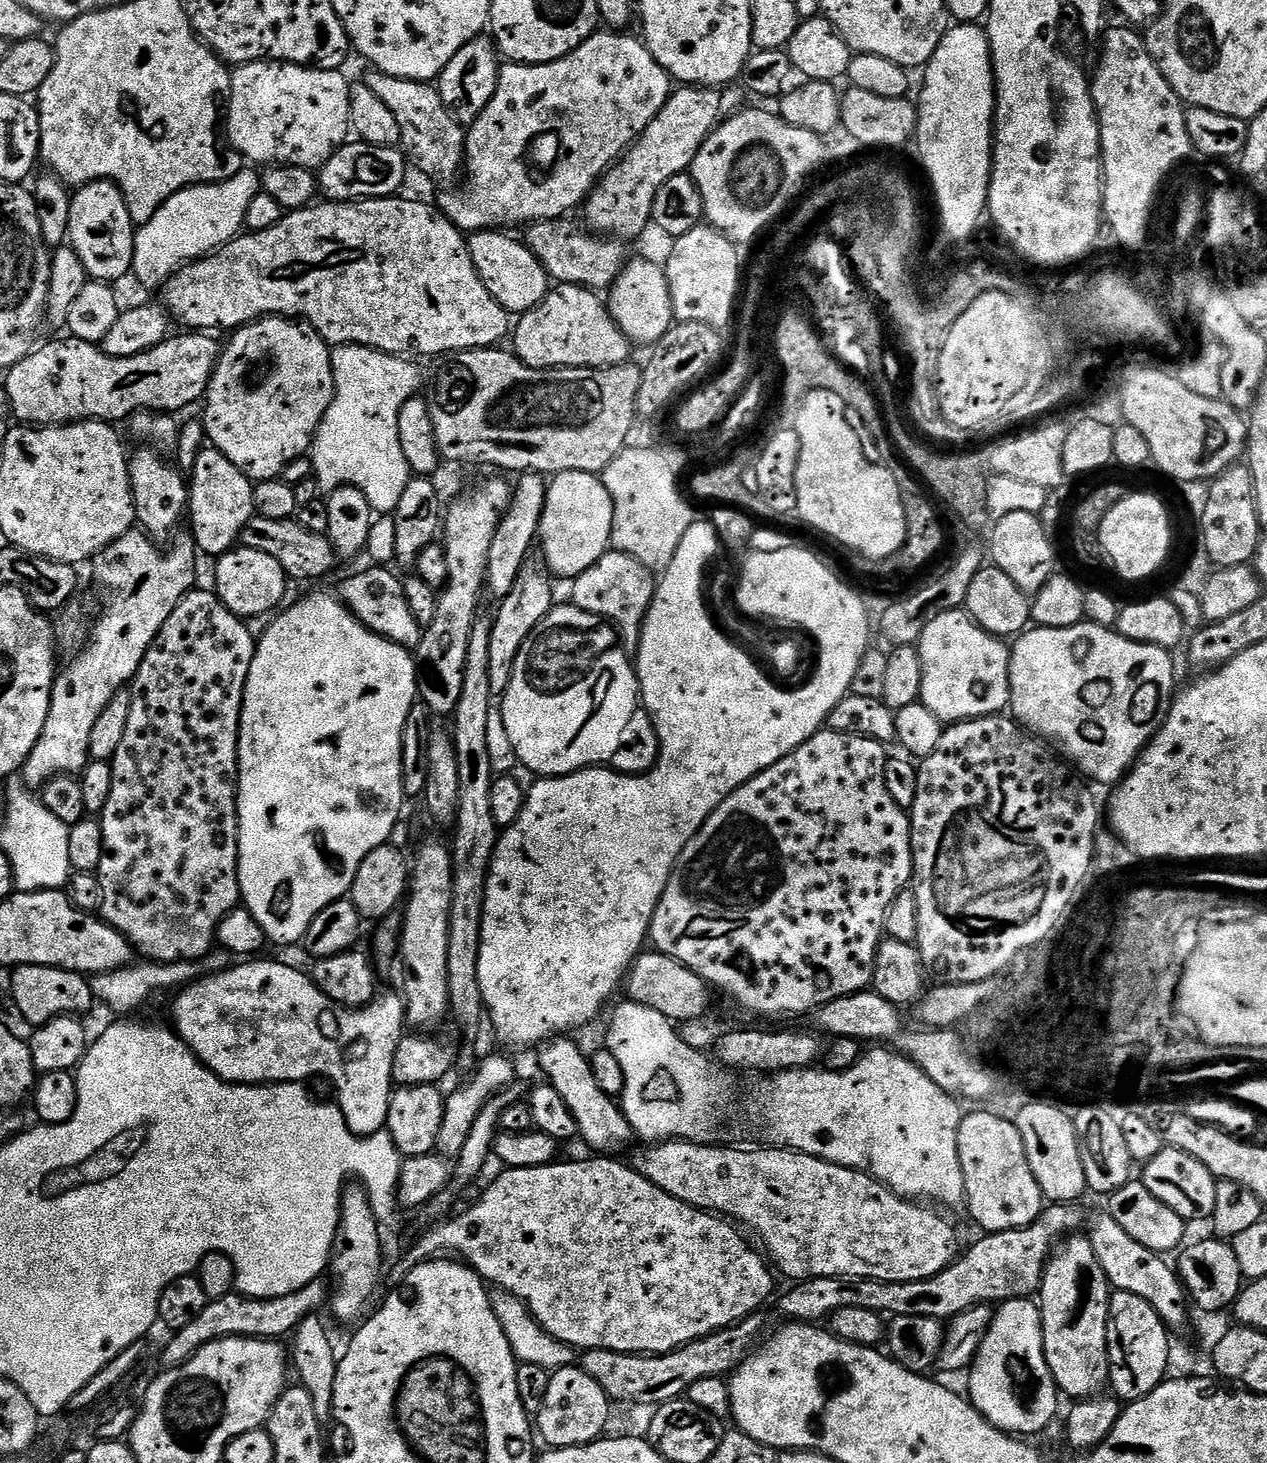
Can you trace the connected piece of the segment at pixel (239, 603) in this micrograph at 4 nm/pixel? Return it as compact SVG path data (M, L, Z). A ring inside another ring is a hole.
M237 546L232 551L225 552L215 561L215 564L216 585L214 585L214 591L220 601L235 616L241 618L264 616L267 612L275 613L285 603L284 595L288 592L290 581L288 575L282 570L282 566L278 566L278 561L270 558L270 554L262 554L262 550L250 550L243 546Z

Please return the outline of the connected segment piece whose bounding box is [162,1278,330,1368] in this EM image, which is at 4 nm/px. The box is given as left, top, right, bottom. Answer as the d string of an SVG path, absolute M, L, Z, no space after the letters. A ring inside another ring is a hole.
M321 1278L302 1286L294 1294L282 1294L282 1298L250 1298L233 1290L226 1298L209 1300L206 1310L193 1318L187 1326L182 1326L171 1337L173 1340L164 1348L164 1368L176 1368L189 1360L202 1346L215 1340L225 1340L227 1336L245 1336L251 1340L283 1341L291 1337L297 1325L307 1316L317 1315L320 1307L330 1300L330 1284ZM284 1336L284 1337L283 1337Z

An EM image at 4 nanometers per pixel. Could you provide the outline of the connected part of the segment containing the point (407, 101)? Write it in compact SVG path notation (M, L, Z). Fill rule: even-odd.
M368 70L362 82L374 90L375 96L386 105L398 121L399 147L409 165L432 180L452 180L461 175L464 163L465 129L453 118L442 102L439 87L423 80L394 78L385 72Z

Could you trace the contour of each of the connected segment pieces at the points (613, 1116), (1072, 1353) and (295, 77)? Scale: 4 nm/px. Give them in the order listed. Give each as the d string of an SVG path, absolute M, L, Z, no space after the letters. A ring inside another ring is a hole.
M553 1038L547 1043L543 1045L539 1049L540 1052L540 1068L542 1071L544 1071L543 1079L547 1081L547 1083L551 1084L552 1088L554 1090L558 1090L558 1094L562 1097L562 1102L566 1102L566 1106L570 1108L570 1114L574 1114L574 1122L576 1123L576 1131L578 1133L579 1139L582 1141L585 1140L586 1143L589 1144L590 1147L593 1148L593 1153L596 1154L616 1154L616 1151L619 1150L619 1148L624 1148L627 1146L628 1143L631 1142L631 1140L634 1140L634 1133L632 1130L632 1127L630 1126L630 1122L624 1117L624 1110L620 1107L619 1103L613 1097L606 1095L599 1087L598 1082L594 1082L594 1070L592 1069L592 1062L591 1059L587 1055L583 1056L582 1053L580 1053L580 1048L578 1045L575 1044L574 1041L568 1040L572 1038Z
M1069 1235L1044 1265L1044 1277L1040 1280L1038 1293L1046 1366L1050 1366L1056 1387L1067 1399L1069 1396L1069 1401L1086 1400L1103 1393L1108 1384L1108 1307L1111 1297L1108 1279L1087 1235Z
M256 61L235 67L232 72L231 94L228 96L228 103L224 112L224 134L229 144L249 163L260 166L298 165L299 168L311 168L318 170L323 167L337 151L344 146L350 136L351 124L349 122L349 90L351 83L347 81L341 69L334 71L322 71L319 68L302 67L300 64L290 64L284 61Z

